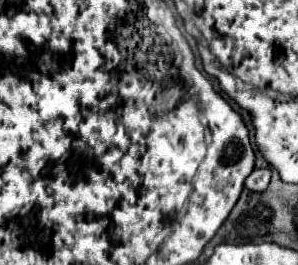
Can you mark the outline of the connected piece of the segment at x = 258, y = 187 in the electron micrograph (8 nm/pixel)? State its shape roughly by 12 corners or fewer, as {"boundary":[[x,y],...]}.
{"boundary":[[258,168],[246,178],[246,188],[266,190],[270,168]]}

